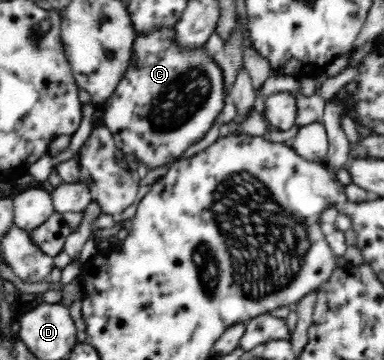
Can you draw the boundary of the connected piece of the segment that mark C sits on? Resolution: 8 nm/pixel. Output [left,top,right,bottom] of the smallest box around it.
[101,29,226,171]

